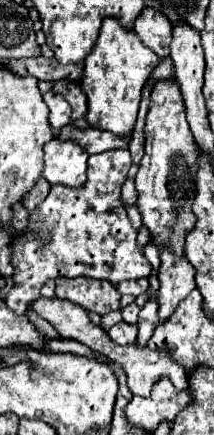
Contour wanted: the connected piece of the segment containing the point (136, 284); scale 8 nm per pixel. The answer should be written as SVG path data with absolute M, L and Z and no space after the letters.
M130 279L130 281L124 281L124 283L118 283L116 285L116 289L118 289L118 293L128 293L128 295L134 295L134 297L138 297L138 295L142 295L142 293L146 293L146 287L148 283L146 283L146 279Z

